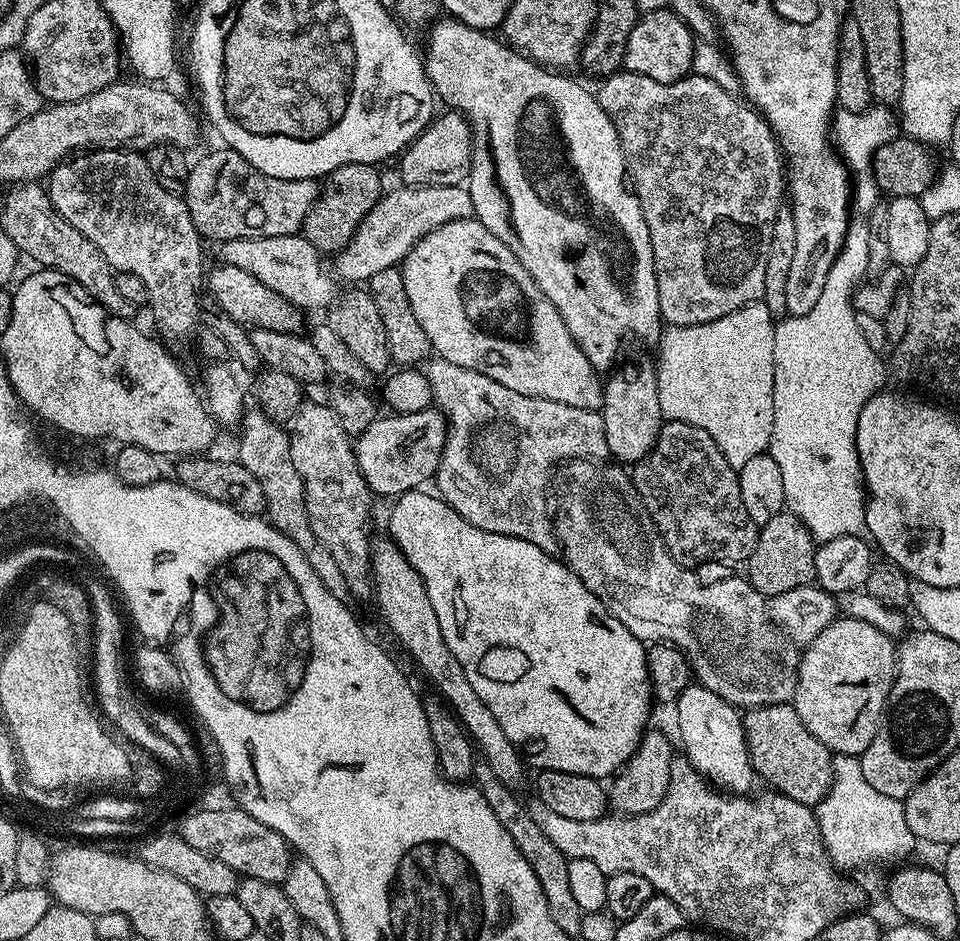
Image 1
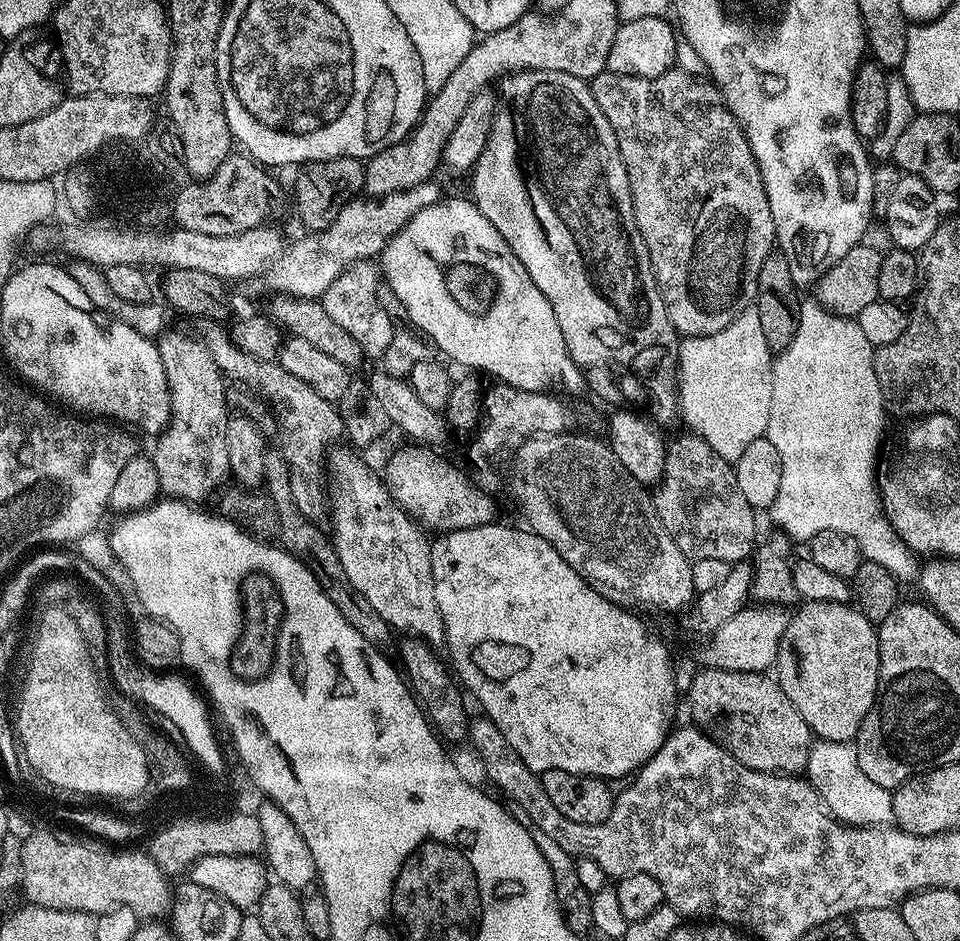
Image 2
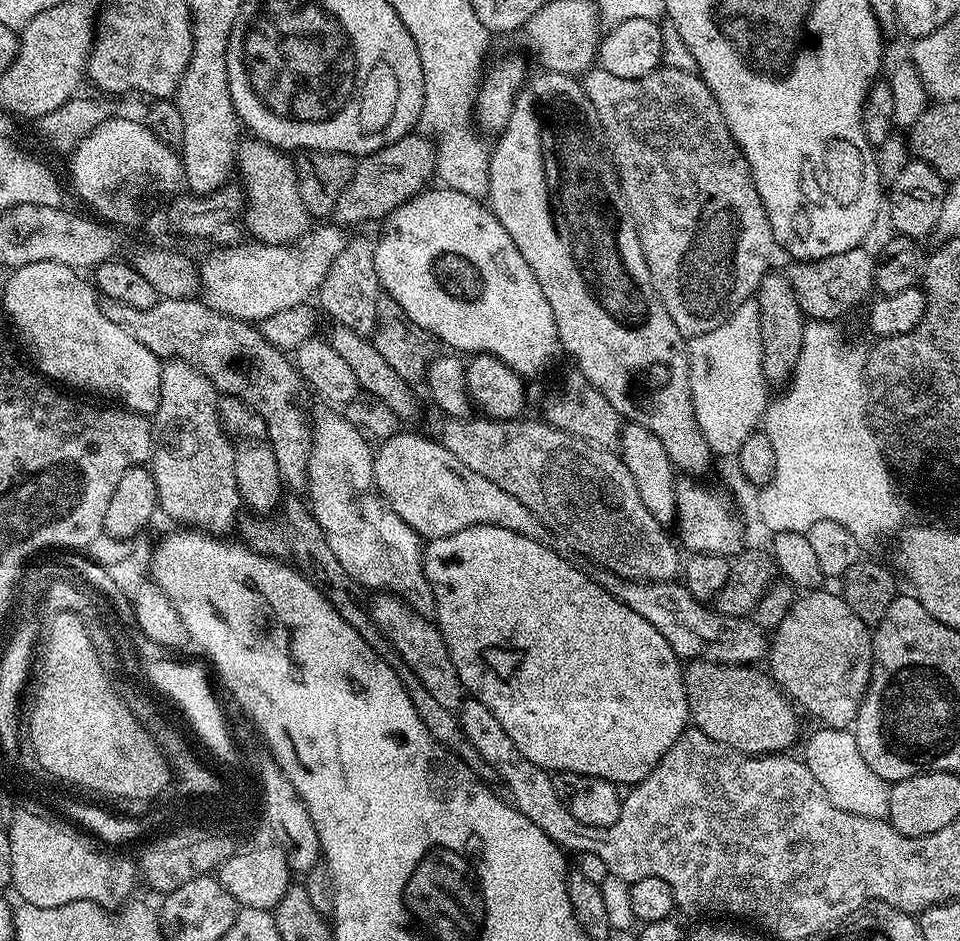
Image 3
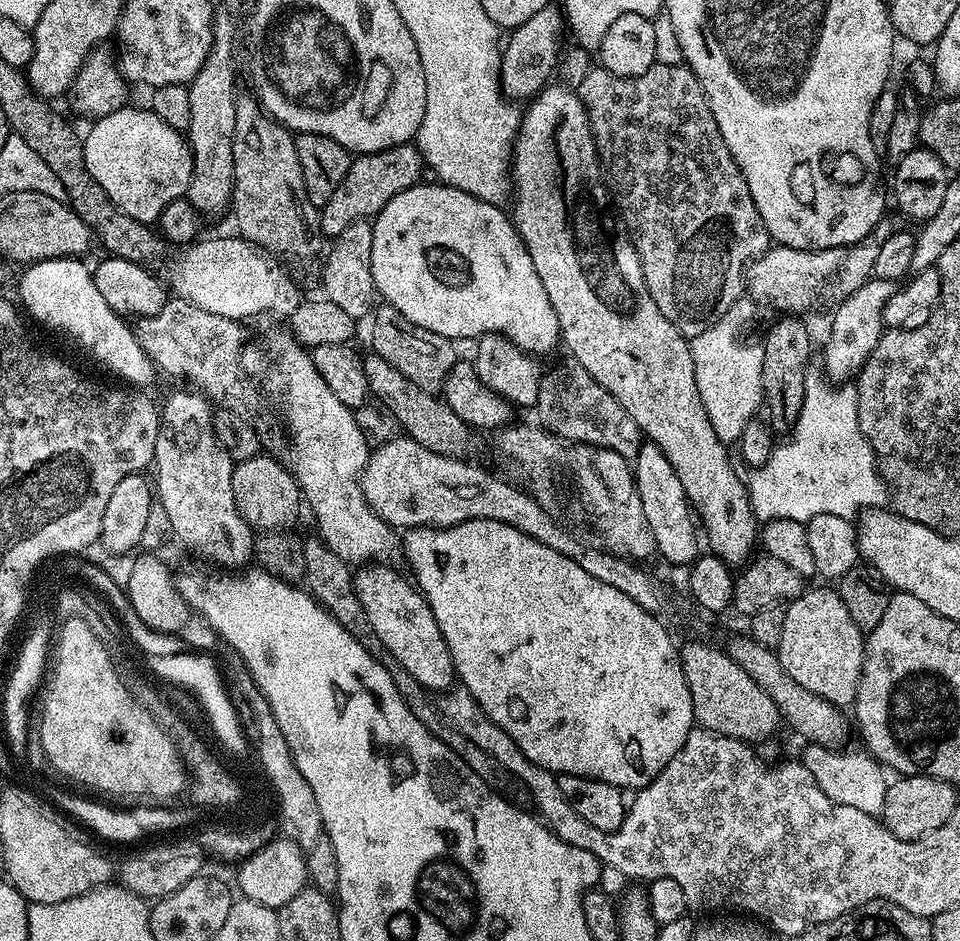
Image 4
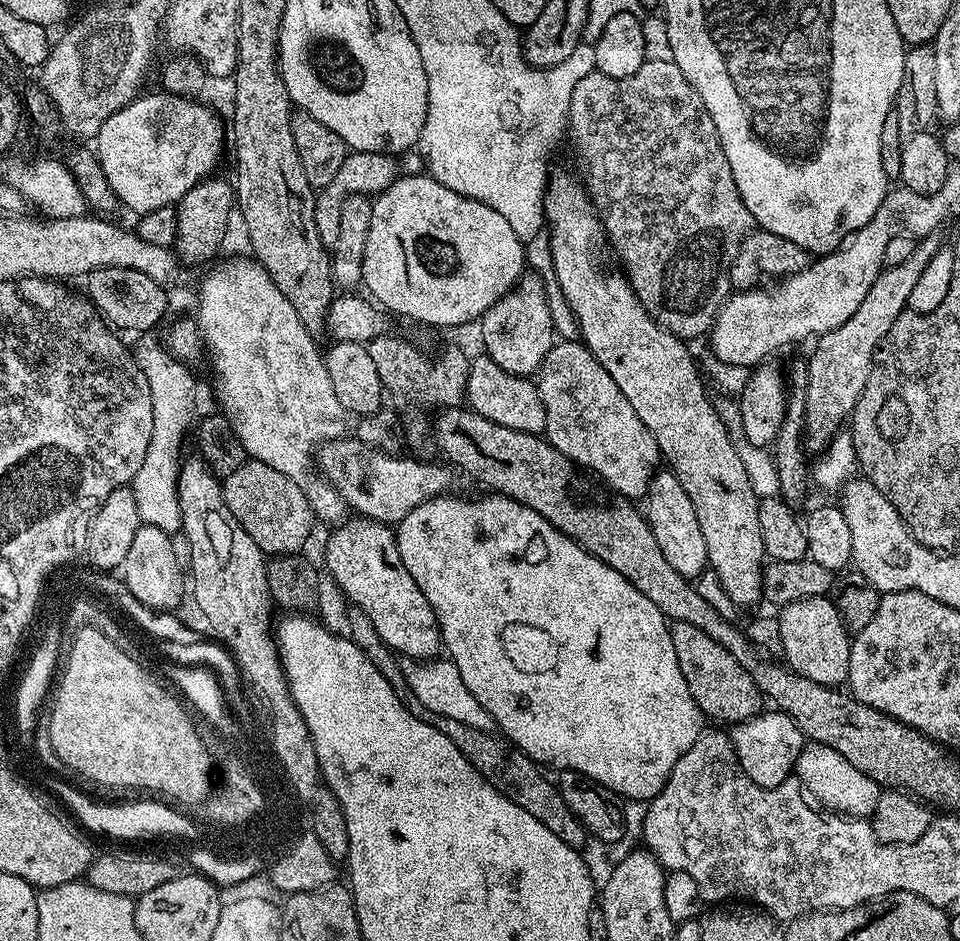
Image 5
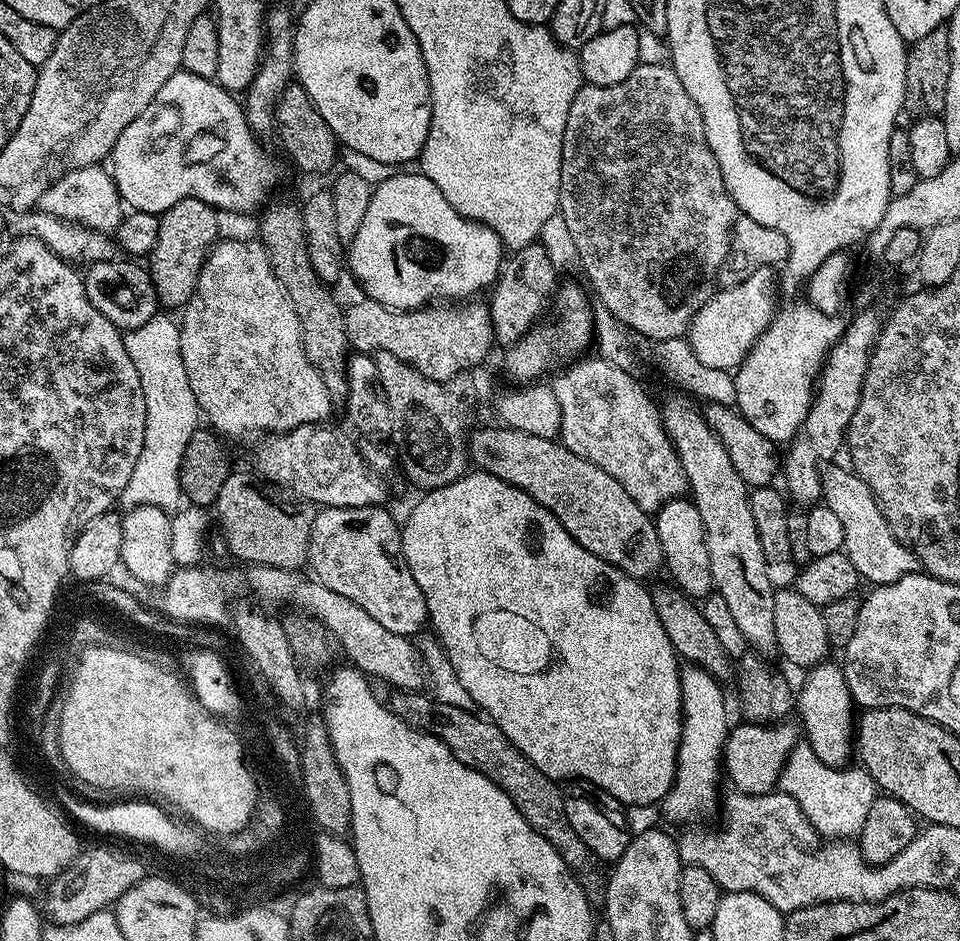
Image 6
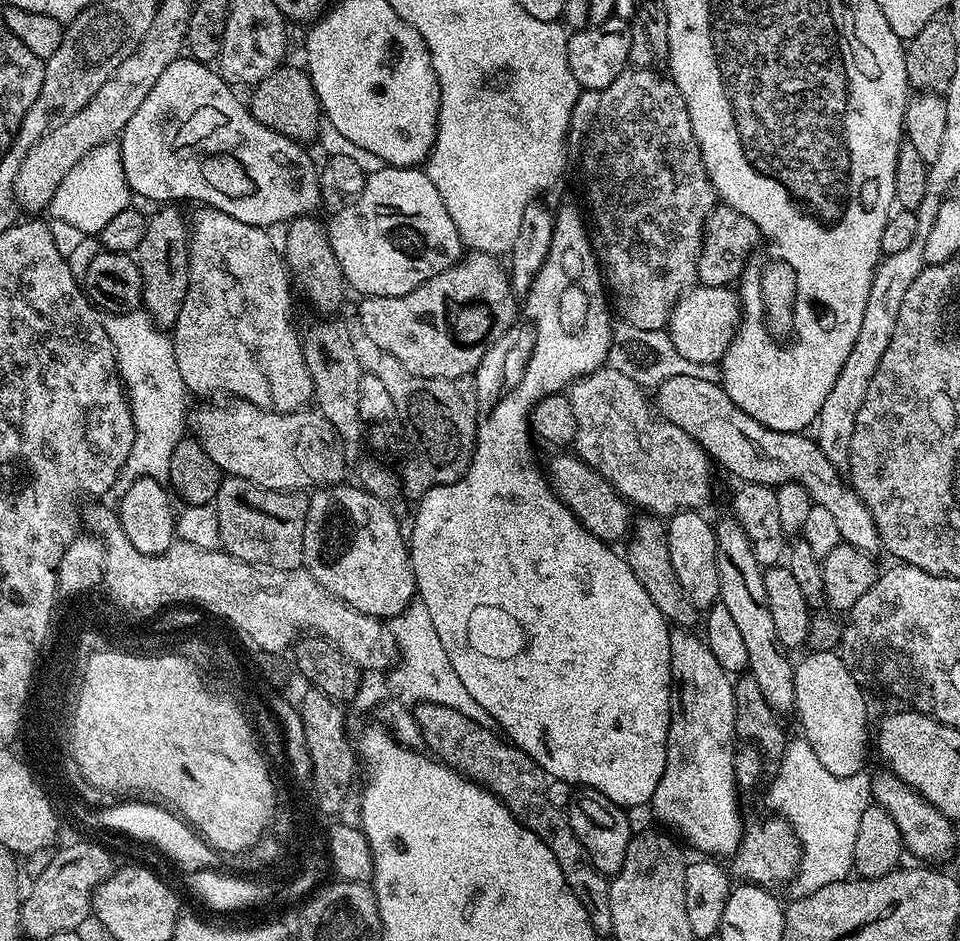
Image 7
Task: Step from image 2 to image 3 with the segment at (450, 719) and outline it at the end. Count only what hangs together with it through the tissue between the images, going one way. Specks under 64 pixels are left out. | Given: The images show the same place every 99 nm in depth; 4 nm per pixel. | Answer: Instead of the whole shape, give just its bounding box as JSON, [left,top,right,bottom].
[370,594,466,710]

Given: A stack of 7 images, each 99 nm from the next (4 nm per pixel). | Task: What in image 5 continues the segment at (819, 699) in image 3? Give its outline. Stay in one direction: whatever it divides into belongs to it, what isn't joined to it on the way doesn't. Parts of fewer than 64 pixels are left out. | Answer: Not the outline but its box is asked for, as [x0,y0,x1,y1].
[779,596,852,686]

